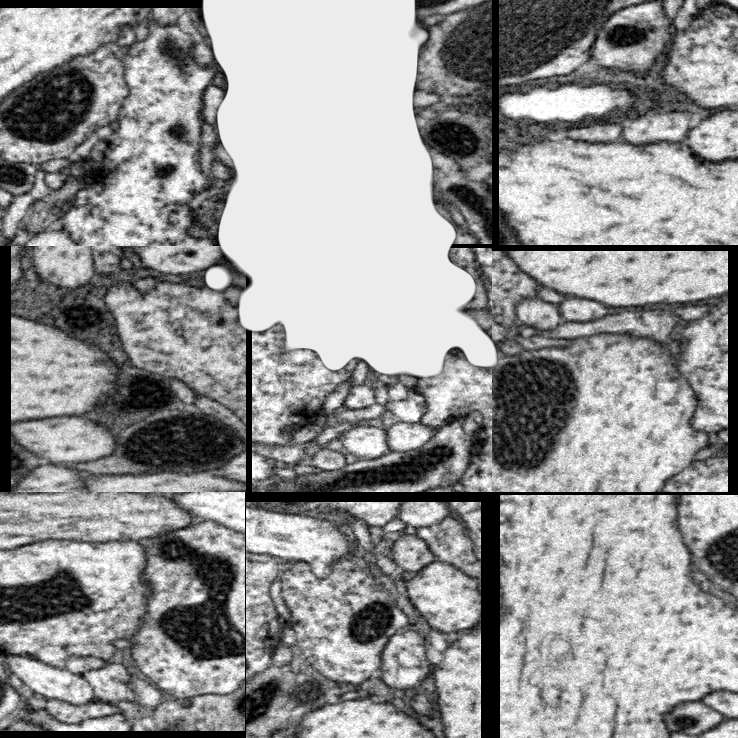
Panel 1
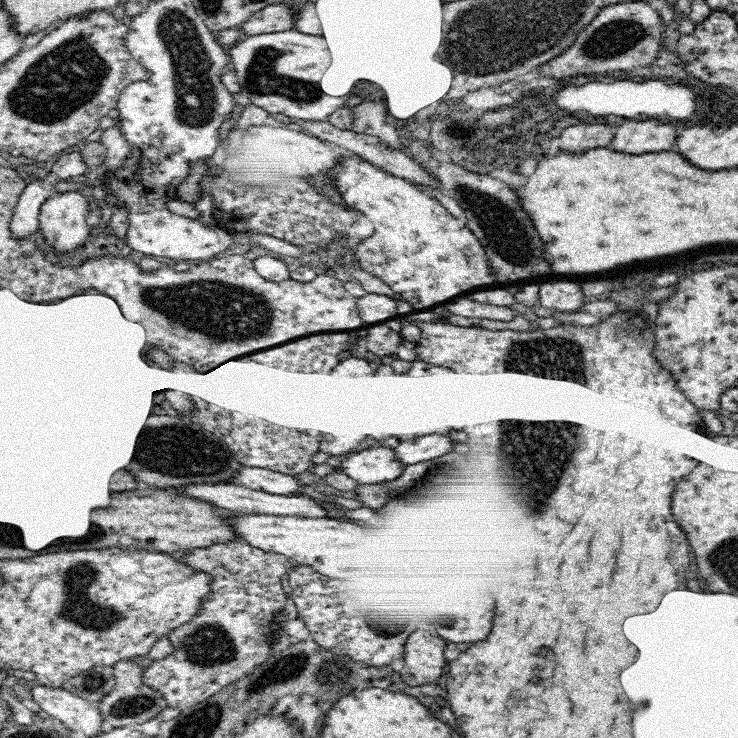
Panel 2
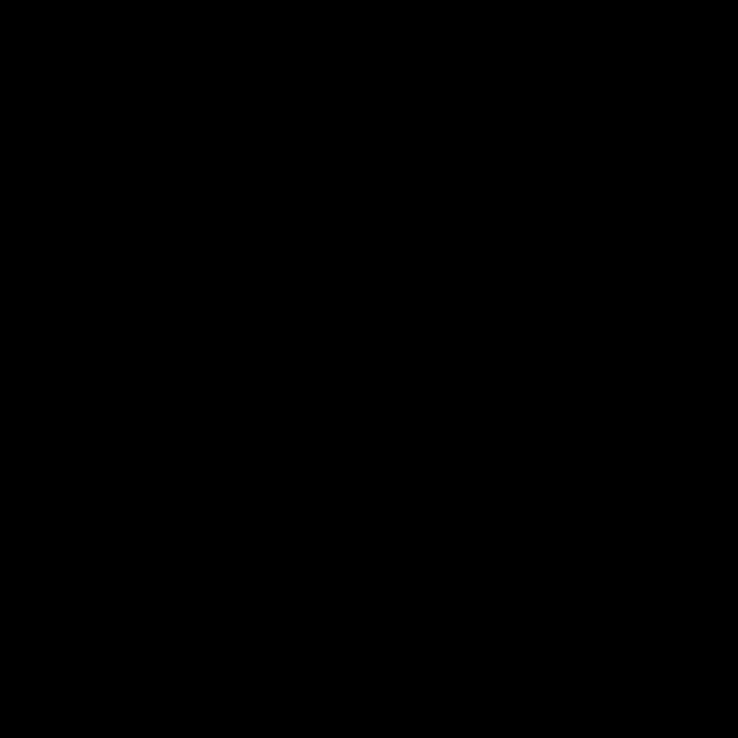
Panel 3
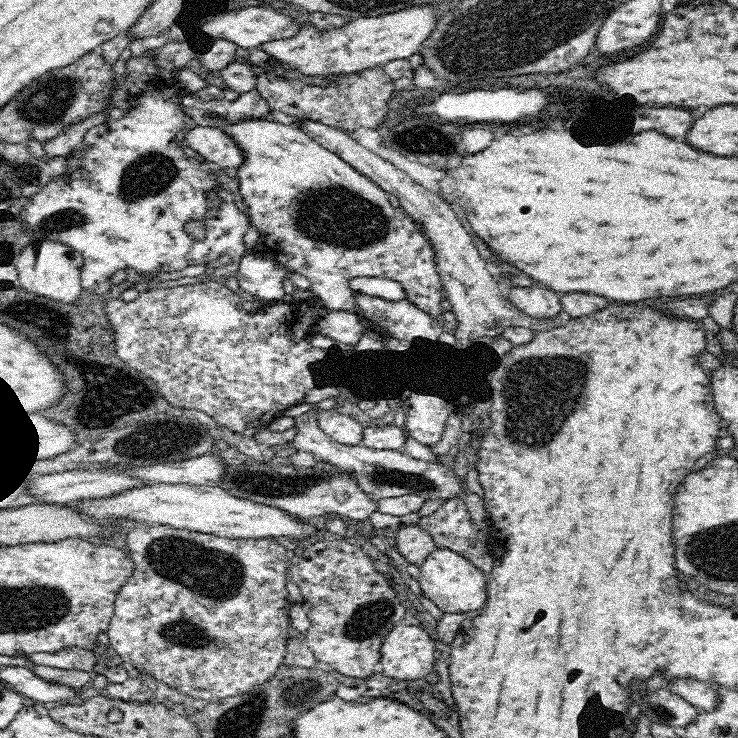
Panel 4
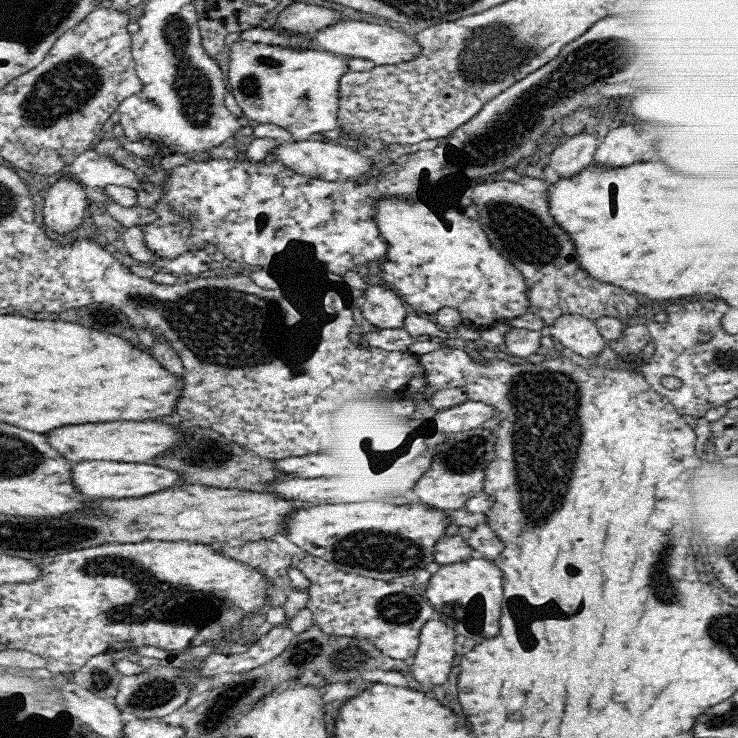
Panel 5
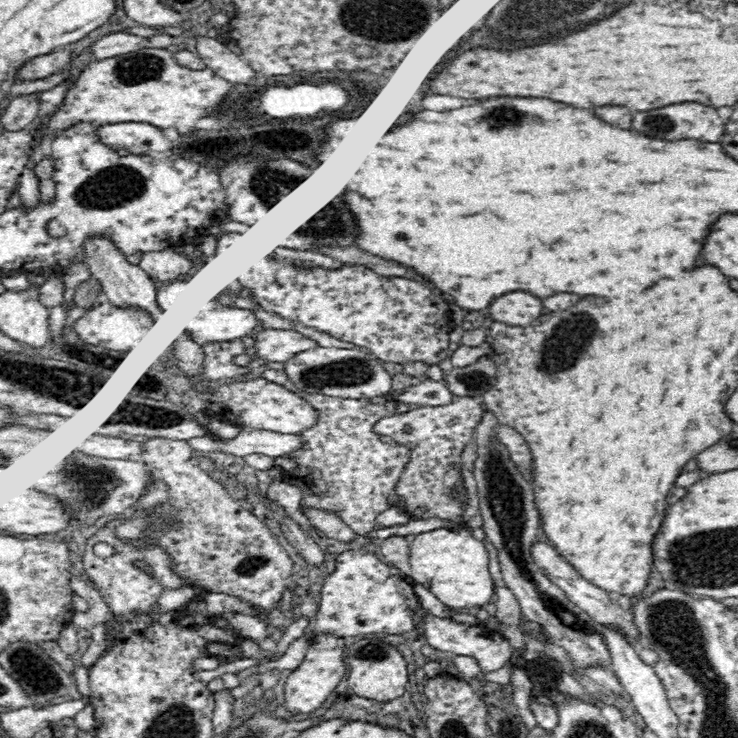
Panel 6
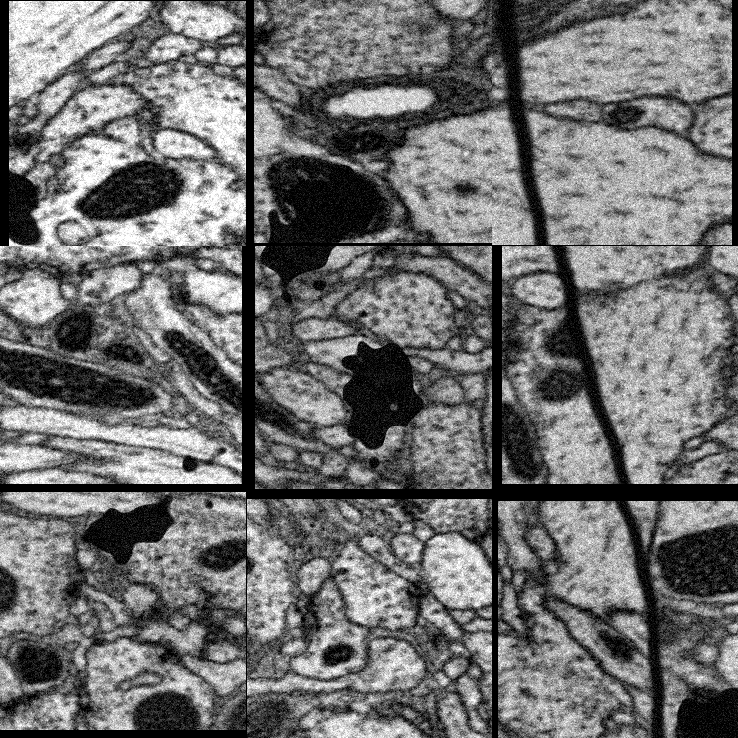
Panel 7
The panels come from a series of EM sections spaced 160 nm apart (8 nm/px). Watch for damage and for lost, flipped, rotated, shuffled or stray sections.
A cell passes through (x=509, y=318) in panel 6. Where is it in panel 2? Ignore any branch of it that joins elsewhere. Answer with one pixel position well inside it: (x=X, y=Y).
(x=559, y=294)

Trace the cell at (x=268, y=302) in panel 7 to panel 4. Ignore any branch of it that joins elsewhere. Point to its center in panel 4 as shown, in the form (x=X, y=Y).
(x=257, y=276)

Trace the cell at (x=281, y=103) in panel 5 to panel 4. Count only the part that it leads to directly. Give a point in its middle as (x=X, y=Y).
(x=367, y=42)

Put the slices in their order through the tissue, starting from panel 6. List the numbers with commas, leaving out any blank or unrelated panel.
6, 7, 4, 1, 2, 5

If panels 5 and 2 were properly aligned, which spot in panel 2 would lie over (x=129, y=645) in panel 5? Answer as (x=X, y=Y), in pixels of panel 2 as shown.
(x=126, y=651)

